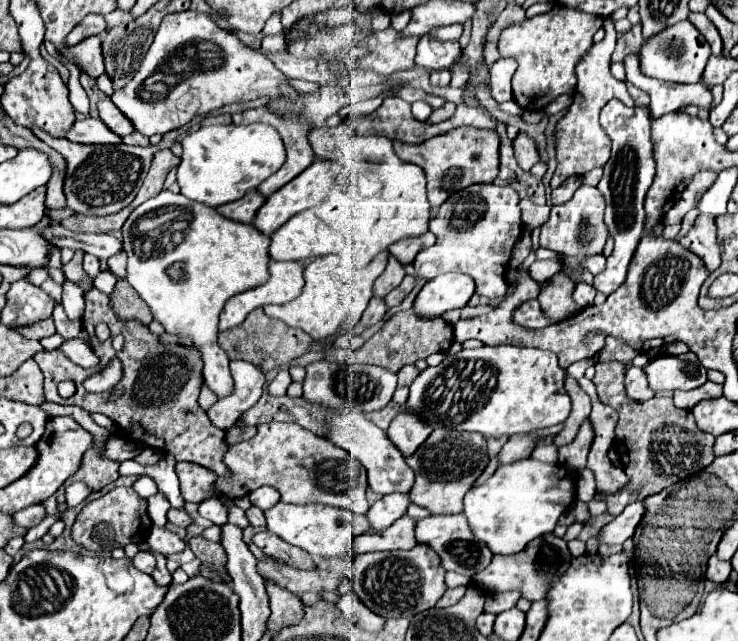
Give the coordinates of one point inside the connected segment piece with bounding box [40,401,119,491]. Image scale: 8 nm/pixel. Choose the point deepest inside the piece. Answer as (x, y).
(96, 470)

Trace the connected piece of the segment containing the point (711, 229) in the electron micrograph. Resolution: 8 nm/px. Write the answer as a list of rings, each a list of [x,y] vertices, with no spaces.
[[[701,213],[691,227],[691,231],[681,239],[681,245],[687,249],[693,249],[699,257],[703,257],[709,271],[715,271],[721,265],[721,253],[717,243],[717,225],[715,215]]]

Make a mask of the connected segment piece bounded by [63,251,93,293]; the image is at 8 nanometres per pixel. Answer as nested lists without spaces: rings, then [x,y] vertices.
[[[75,251],[75,257],[67,265],[63,265],[63,271],[65,271],[65,277],[69,281],[79,285],[87,293],[89,289],[93,289],[93,279],[83,271],[81,259],[83,259],[83,251]]]

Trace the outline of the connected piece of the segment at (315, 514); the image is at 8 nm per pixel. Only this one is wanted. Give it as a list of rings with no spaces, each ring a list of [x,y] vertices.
[[[277,503],[273,509],[265,511],[267,529],[279,535],[283,541],[307,551],[309,555],[317,555],[323,559],[329,557],[345,557],[351,553],[353,539],[369,531],[369,521],[365,515],[353,515],[347,509],[329,507],[329,505],[287,505]]]

